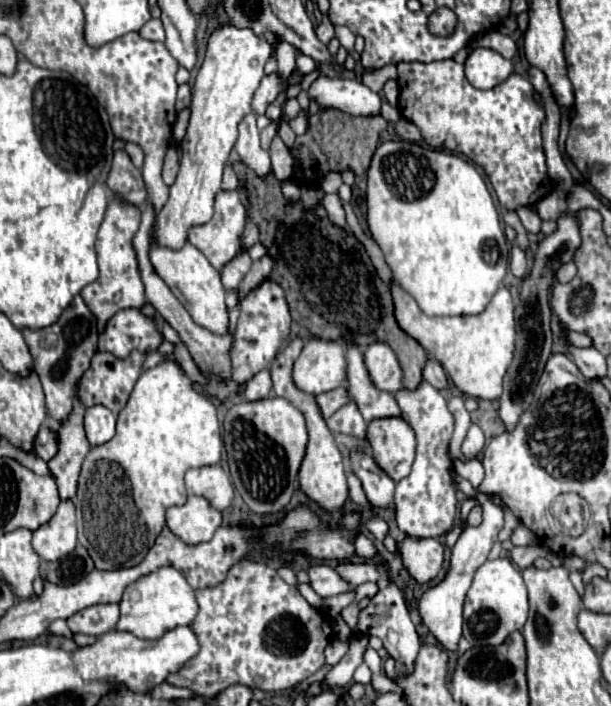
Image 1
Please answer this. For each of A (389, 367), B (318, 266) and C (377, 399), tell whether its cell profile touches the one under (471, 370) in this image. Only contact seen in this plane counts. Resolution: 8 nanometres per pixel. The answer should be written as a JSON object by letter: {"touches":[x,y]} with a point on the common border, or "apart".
{"A":"apart","B":{"touches":[402,328]},"C":"apart"}

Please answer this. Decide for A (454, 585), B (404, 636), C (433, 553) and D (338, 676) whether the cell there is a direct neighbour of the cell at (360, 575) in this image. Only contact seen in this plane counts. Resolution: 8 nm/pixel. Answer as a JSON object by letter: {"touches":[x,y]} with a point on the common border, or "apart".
{"A":"apart","B":{"touches":[381,575]},"C":"apart","D":"apart"}

